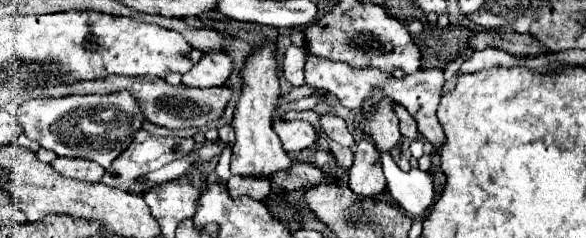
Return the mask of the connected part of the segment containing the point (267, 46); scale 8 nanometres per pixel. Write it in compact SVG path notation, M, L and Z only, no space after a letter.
M264 42L264 46L256 48L256 52L248 58L242 76L244 76L244 90L232 122L236 132L236 144L232 146L230 172L238 176L262 176L262 178L270 178L276 172L290 172L292 162L288 154L282 150L282 144L272 130L272 118L270 118L272 112L276 110L276 100L282 94L278 84L278 62L274 44Z

